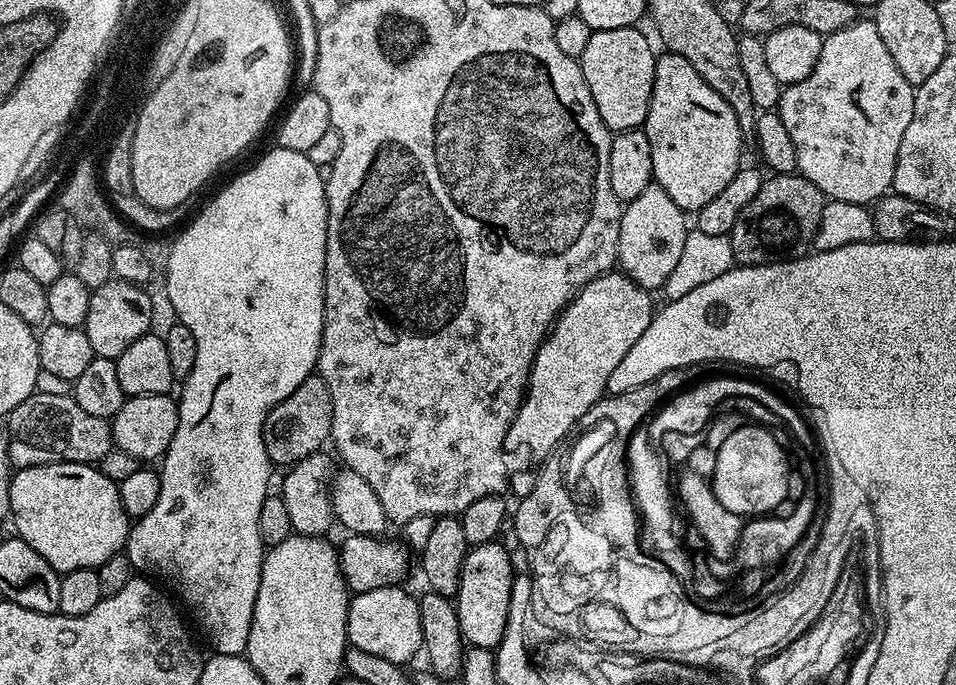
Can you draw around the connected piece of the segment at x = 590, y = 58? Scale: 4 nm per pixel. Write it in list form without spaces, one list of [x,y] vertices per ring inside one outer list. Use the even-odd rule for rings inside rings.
[[[639,27],[618,30],[593,31],[586,50],[578,61],[586,86],[590,86],[590,98],[602,114],[602,122],[613,133],[628,132],[640,128],[648,117],[652,101],[652,87],[656,77],[657,53],[652,53],[646,37]]]

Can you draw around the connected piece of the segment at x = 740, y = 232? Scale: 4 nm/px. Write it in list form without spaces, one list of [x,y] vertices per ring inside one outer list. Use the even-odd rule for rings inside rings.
[[[772,174],[754,194],[750,206],[738,214],[730,239],[736,264],[778,264],[782,260],[799,258],[809,251],[818,228],[818,218],[826,197],[814,182],[799,174]]]

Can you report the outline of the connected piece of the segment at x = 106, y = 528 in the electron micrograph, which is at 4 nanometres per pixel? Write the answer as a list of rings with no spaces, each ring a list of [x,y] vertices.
[[[43,464],[19,469],[8,486],[8,506],[10,520],[16,523],[15,535],[34,546],[53,570],[61,574],[83,568],[98,569],[128,542],[130,517],[124,512],[120,489],[91,464]]]

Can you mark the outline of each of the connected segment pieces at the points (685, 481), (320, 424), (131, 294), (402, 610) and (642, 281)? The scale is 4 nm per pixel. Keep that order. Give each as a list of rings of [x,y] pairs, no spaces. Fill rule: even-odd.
[[[701,444],[695,447],[679,467],[677,497],[684,504],[683,509],[691,520],[691,525],[696,529],[700,540],[708,546],[707,551],[711,557],[720,562],[728,563],[735,557],[736,544],[740,540],[741,530],[744,528],[745,519],[733,514],[720,506],[716,496],[712,493],[711,480],[716,469],[716,451],[713,447]]]
[[[319,374],[307,376],[302,386],[298,386],[290,398],[282,398],[282,402],[278,402],[278,406],[274,406],[266,418],[264,441],[269,460],[276,466],[291,466],[321,451],[324,443],[329,443],[333,418],[334,402],[330,398],[330,386],[326,386]]]
[[[113,278],[92,289],[90,310],[86,310],[83,330],[86,338],[90,338],[95,355],[115,360],[126,346],[130,346],[130,342],[138,342],[138,338],[149,335],[151,324],[152,296],[141,285]]]
[[[389,586],[375,588],[365,592],[357,592],[348,601],[348,643],[358,650],[367,650],[369,654],[378,654],[378,658],[390,658],[390,662],[401,666],[408,666],[415,656],[421,655],[422,618],[418,618],[419,599],[404,589],[404,586]]]
[[[655,182],[642,190],[638,198],[623,205],[620,214],[618,264],[637,286],[649,290],[663,289],[666,278],[670,278],[674,265],[682,254],[682,246],[686,246],[690,224],[684,219],[684,209],[678,207],[670,194],[666,194],[666,190],[662,190]]]

